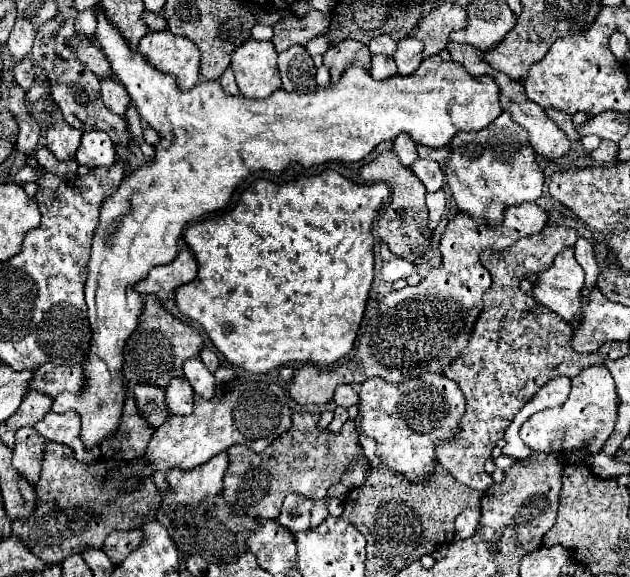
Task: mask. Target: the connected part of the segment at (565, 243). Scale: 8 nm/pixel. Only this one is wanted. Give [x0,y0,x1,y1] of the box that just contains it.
[437,225,603,491]

